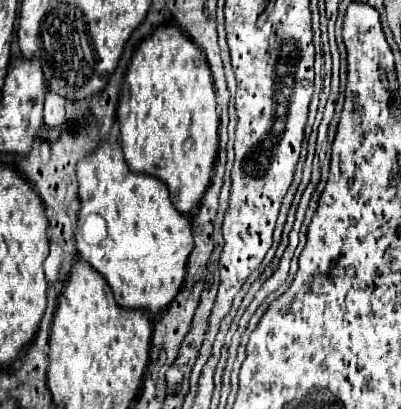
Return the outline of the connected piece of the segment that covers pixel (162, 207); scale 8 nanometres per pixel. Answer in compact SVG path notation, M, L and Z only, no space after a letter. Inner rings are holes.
M100 141L94 151L78 161L76 177L80 197L78 255L106 279L120 307L142 307L152 315L162 313L178 295L186 275L186 261L194 249L190 217L174 207L168 187L160 179L128 169L118 141ZM92 213L100 215L108 225L108 235L98 245L84 243L80 235L82 223Z

